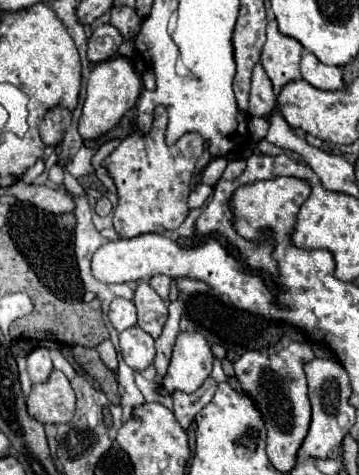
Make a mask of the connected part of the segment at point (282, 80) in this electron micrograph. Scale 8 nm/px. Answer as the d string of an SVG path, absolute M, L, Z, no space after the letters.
M276 20L268 22L266 28L266 44L262 48L262 66L274 84L274 92L278 94L280 88L292 80L300 78L300 54L304 46L278 32Z

